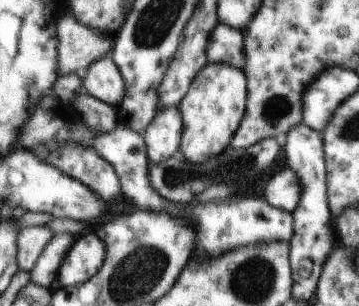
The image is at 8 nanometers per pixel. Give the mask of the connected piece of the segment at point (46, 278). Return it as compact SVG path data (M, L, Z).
M57 233L46 245L42 256L38 258L34 269L28 274L30 281L40 287L49 289L53 279L58 275L59 267L66 253L74 245L76 237L68 233Z

